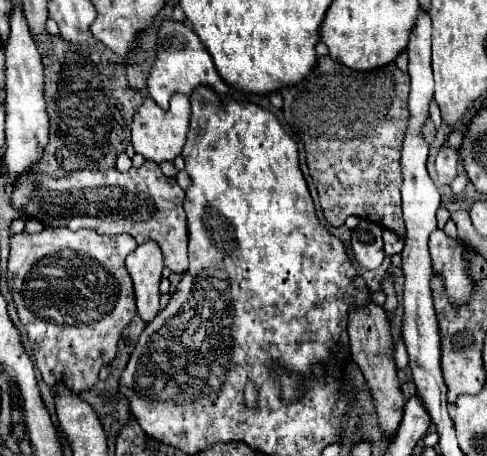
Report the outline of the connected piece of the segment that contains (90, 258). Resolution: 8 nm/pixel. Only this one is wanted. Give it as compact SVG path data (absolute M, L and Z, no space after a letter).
M46 228L40 234L22 232L22 234L12 236L12 240L10 240L10 260L8 260L8 286L10 286L10 292L14 296L20 320L28 330L28 338L30 338L30 346L32 346L36 367L49 387L53 387L62 378L66 385L76 393L89 390L99 380L98 374L102 366L106 366L114 360L116 348L118 348L118 338L136 314L136 298L134 298L134 290L132 290L132 280L130 280L128 270L124 266L126 256L136 246L138 244L132 236L126 236L126 234L122 234L122 236L100 236L94 230L76 230L76 232L72 232L72 230L66 230L66 228Z

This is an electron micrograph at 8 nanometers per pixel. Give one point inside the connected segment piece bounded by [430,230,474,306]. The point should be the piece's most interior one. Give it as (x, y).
(448, 252)

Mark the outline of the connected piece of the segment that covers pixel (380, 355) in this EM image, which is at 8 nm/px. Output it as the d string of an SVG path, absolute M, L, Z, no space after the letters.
M370 302L366 308L354 308L350 312L348 334L350 334L352 360L364 372L366 384L368 384L372 400L374 400L378 426L388 438L392 438L396 434L400 422L402 422L402 410L404 410L406 400L404 400L402 390L400 390L396 366L394 366L394 362L390 362L390 358L386 358L386 354L390 354L390 346L394 344L394 340L392 340L392 334L390 334L390 324L386 320L384 308L380 304L376 304L376 302Z

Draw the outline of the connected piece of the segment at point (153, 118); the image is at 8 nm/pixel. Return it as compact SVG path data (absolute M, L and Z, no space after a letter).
M174 94L170 100L170 108L162 110L152 98L146 98L146 102L140 106L140 110L134 116L132 122L132 146L136 154L142 154L146 160L152 160L156 164L174 160L182 154L182 146L186 142L190 126L190 102L184 94Z

